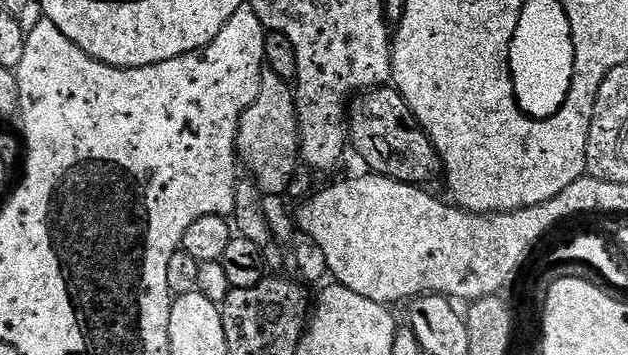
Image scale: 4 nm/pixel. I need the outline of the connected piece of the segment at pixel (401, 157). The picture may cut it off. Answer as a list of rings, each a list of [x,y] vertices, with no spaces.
[[[385,85],[372,92],[373,100],[365,103],[347,119],[347,135],[351,147],[361,154],[368,170],[400,183],[429,185],[433,178],[443,171],[441,156],[433,148],[433,142],[426,137],[420,127],[411,122],[407,114],[405,100],[392,86]]]

